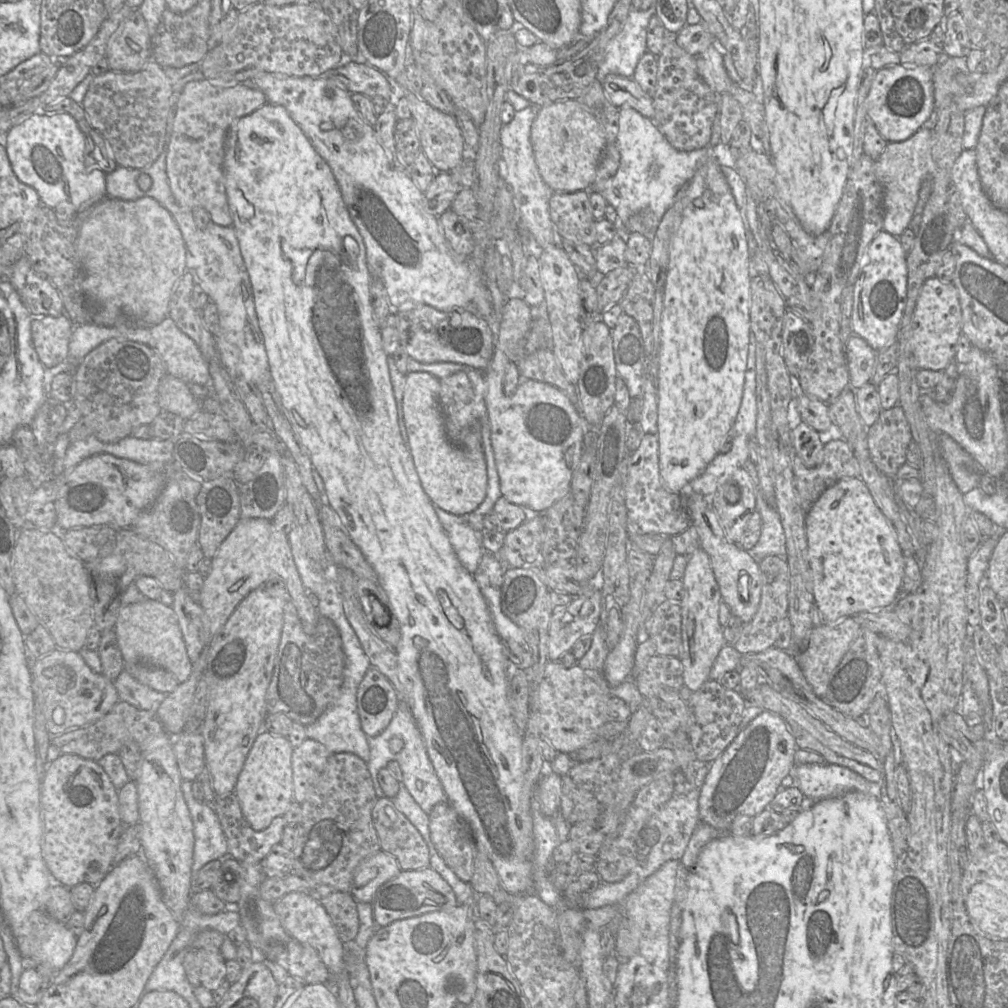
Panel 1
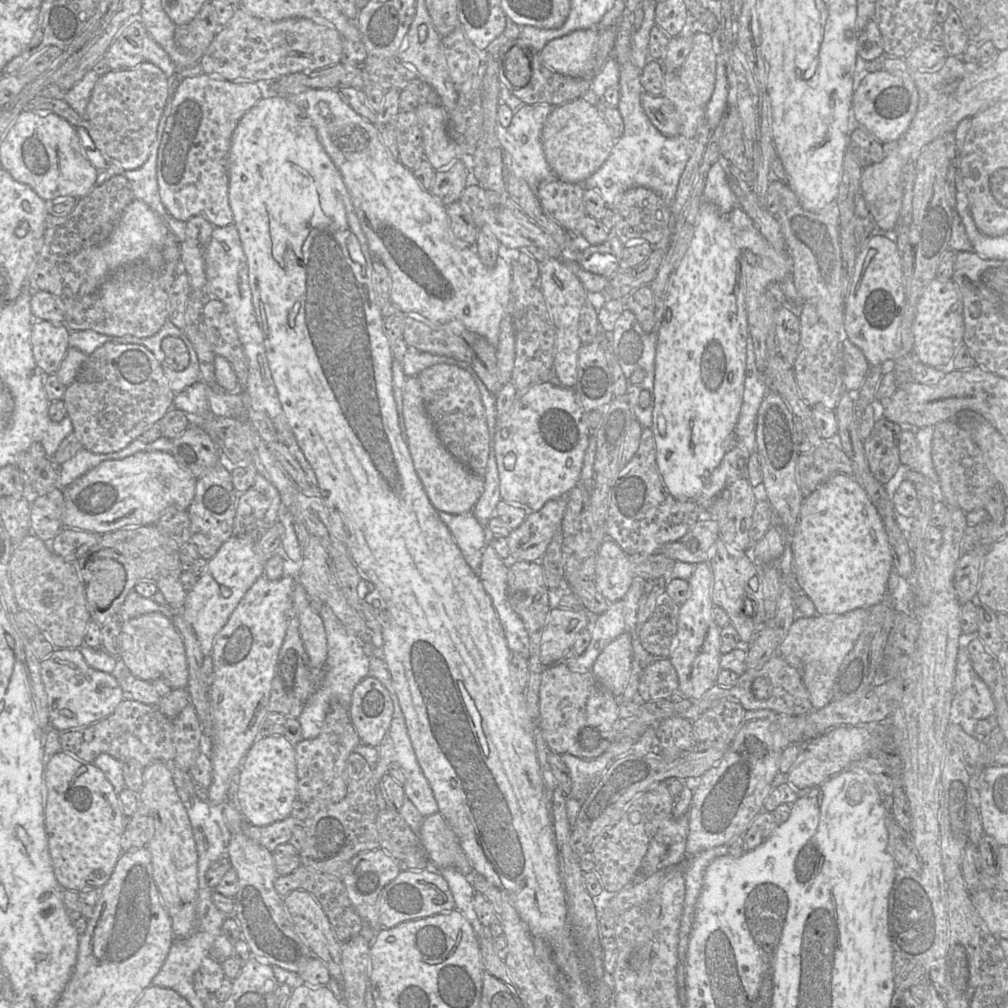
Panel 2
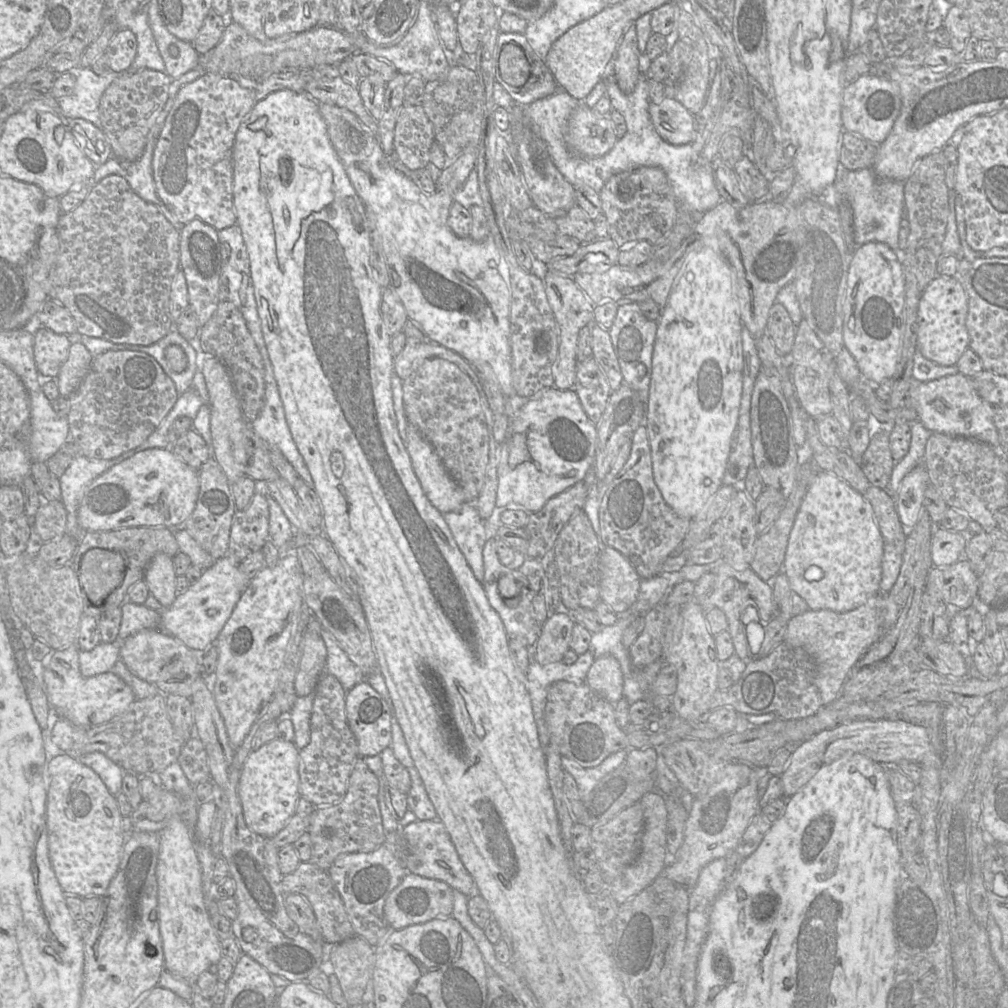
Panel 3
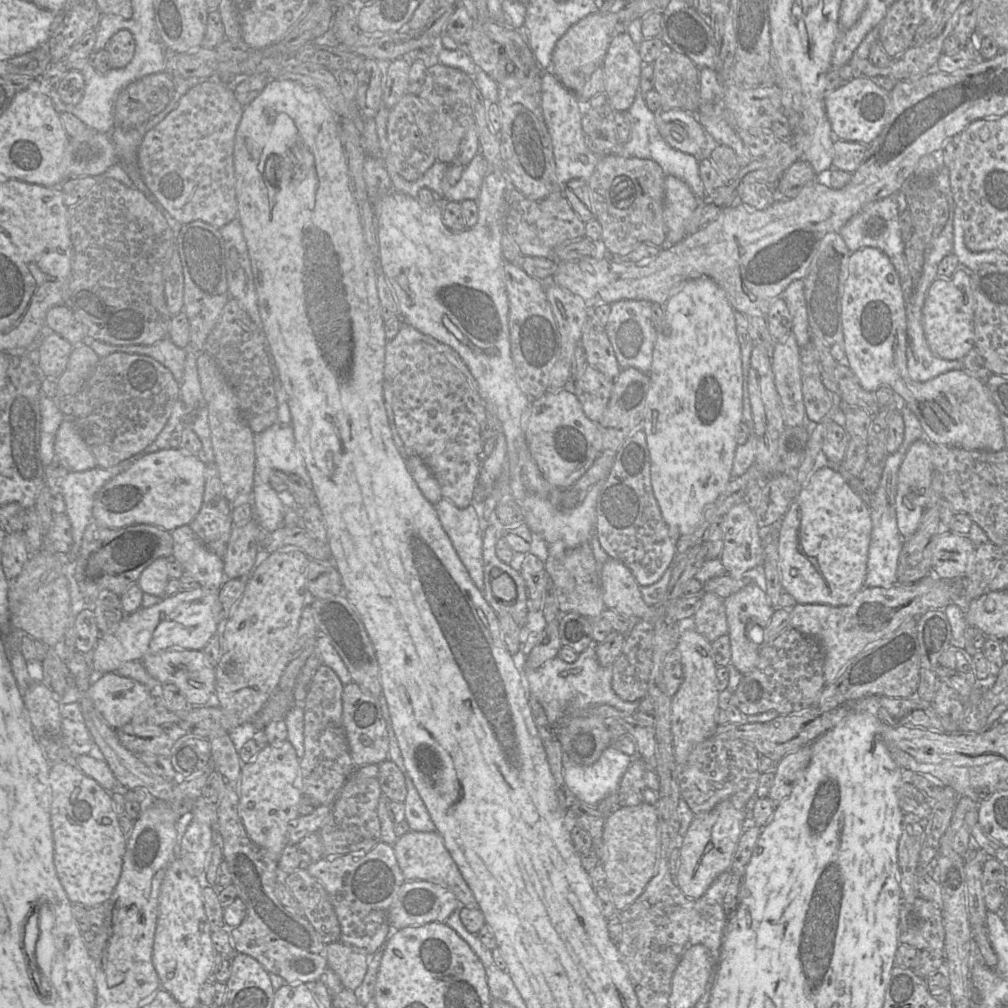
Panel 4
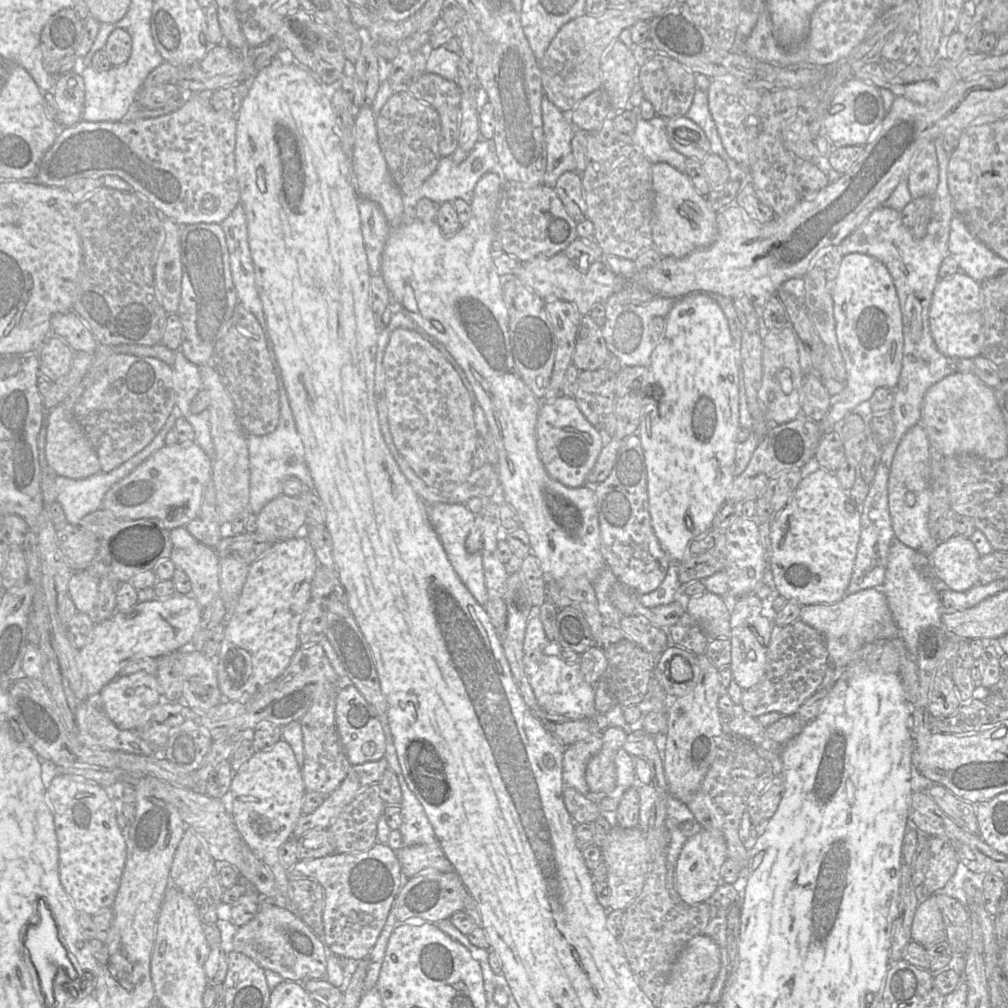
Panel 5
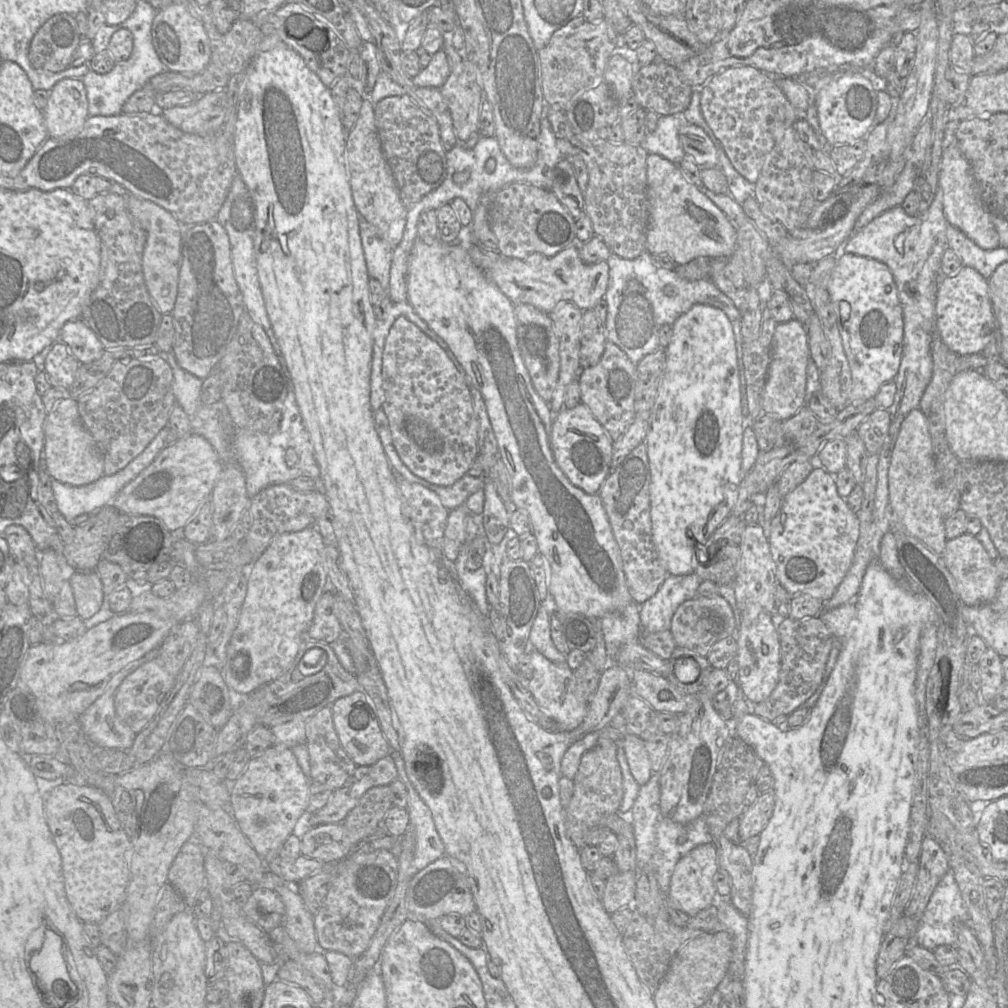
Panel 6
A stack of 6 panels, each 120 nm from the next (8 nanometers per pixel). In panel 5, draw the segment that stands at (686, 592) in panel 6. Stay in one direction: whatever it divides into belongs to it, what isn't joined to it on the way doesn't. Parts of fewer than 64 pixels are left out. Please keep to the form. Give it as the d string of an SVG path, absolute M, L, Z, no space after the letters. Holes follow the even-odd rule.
M671 561L660 586L650 593L639 595L639 599L645 607L656 607L676 600L685 600L687 608L688 598L690 597L685 596L683 591L684 586L679 581L679 563Z

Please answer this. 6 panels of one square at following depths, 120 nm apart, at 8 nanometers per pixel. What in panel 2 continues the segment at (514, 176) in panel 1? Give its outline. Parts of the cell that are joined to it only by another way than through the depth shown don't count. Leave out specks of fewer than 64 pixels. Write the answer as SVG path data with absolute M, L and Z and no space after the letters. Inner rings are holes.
M547 103L525 104L515 111L510 125L500 131L500 144L503 148L506 170L524 179L535 194L542 183L558 179L547 163L541 142L543 126L555 107Z

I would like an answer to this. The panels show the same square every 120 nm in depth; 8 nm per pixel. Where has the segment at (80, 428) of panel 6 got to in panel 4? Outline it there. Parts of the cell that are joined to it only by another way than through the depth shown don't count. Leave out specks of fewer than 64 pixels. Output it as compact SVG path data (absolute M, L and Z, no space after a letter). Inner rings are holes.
M71 418L60 424L54 442L55 455L71 471L85 471L97 467L96 459Z

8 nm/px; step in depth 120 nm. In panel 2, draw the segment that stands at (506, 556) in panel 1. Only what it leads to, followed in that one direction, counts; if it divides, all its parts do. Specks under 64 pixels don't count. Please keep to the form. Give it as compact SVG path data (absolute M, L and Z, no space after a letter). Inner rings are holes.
M565 497L548 501L542 509L527 515L524 522L506 538L511 561L535 562L545 551L561 524L566 512Z

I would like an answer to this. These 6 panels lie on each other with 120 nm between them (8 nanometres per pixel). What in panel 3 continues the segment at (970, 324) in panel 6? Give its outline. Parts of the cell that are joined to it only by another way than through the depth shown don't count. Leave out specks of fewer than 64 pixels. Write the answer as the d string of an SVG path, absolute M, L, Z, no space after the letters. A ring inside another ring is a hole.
M937 276L926 287L919 301L917 348L922 355L941 366L957 365L969 348L968 312L968 297L958 278Z

